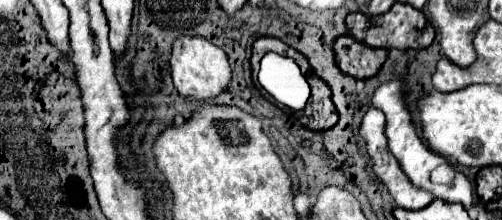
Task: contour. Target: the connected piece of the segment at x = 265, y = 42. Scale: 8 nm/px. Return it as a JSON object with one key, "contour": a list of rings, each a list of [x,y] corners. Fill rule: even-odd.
{"contour":[[[260,37],[260,39],[256,39],[252,61],[260,61],[260,57],[262,57],[264,53],[268,53],[268,49],[276,49],[276,53],[288,53],[288,57],[296,57],[296,61],[304,61],[304,57],[302,57],[298,51],[294,51],[294,49],[288,47],[286,43],[278,41],[278,39],[270,39],[270,37]]]}

